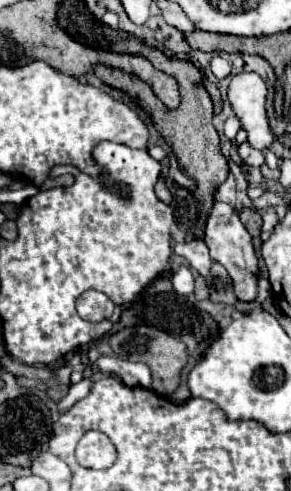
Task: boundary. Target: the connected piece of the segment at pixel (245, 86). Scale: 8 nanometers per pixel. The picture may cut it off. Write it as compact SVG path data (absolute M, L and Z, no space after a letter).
M238 73L228 87L228 99L242 127L248 131L248 143L256 149L270 149L274 133L266 115L266 81L258 73Z

